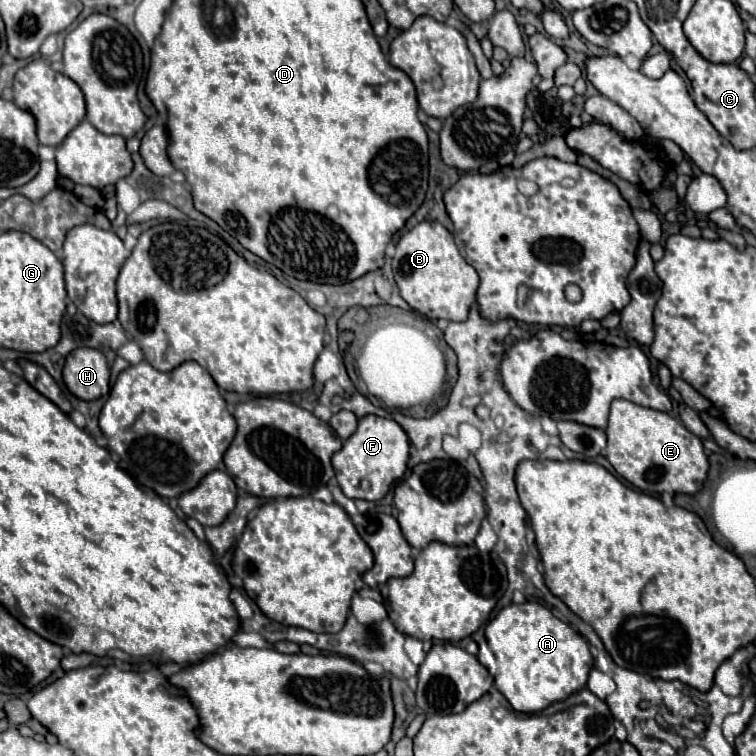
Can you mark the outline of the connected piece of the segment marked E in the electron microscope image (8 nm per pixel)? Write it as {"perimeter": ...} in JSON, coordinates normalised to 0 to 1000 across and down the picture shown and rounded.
{"perimeter":[[[812,528],[802,578],[804,589],[799,594],[799,604],[807,610],[817,628],[849,649],[921,652],[934,634],[937,607],[931,602],[929,581],[913,573],[897,554],[886,552],[884,546],[849,538],[828,528]]]}

